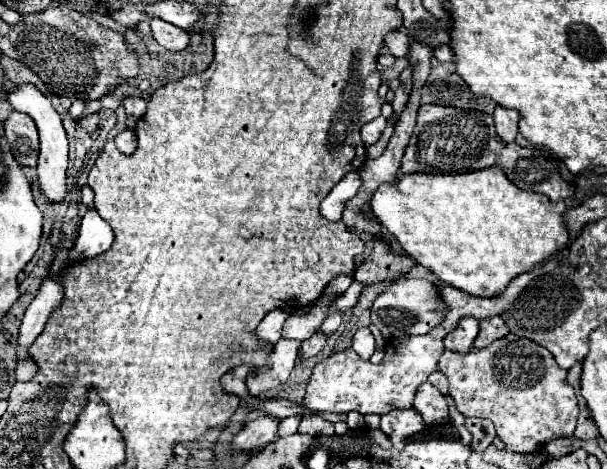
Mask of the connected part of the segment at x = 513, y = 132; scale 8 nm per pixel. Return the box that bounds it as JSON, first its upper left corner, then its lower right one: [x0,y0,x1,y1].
[494,107,520,143]

